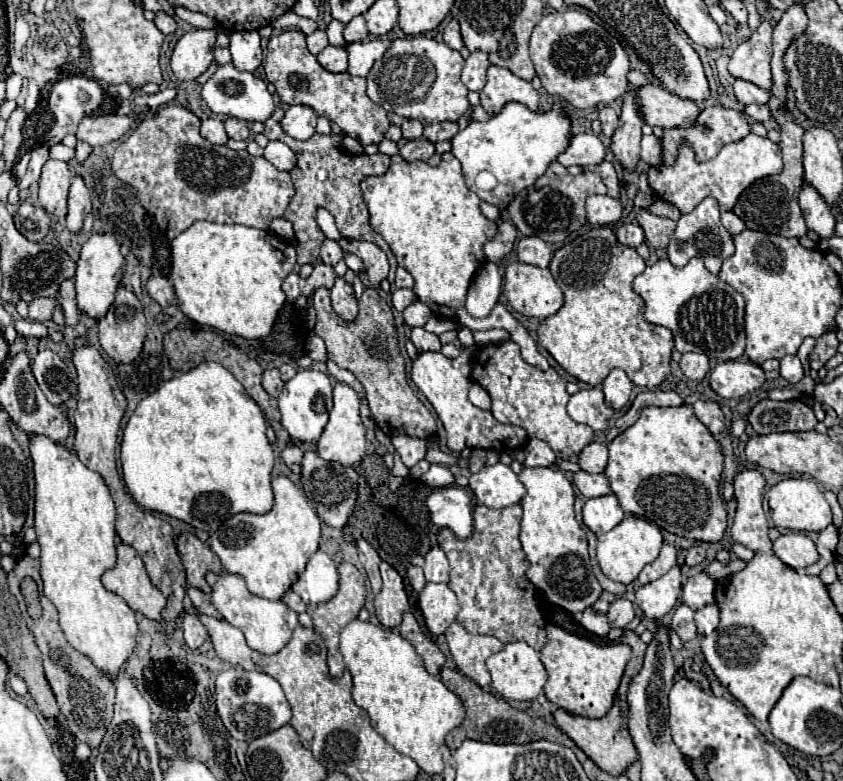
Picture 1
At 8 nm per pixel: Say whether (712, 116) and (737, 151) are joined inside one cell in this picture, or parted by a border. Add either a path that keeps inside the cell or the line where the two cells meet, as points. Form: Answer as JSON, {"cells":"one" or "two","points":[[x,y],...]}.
{"cells":"two","points":[[682,142],[689,142],[696,153],[696,160],[705,162],[715,158],[726,144],[738,142],[738,140],[746,138],[751,131]]}

